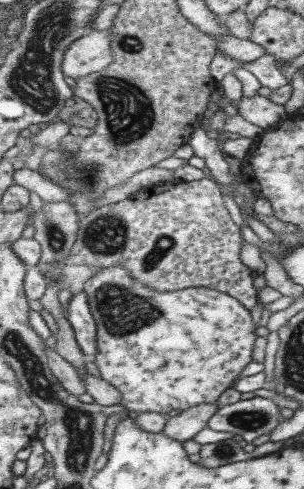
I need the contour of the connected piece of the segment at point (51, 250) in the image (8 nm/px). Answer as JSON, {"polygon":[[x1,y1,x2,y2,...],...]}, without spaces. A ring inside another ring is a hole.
{"polygon":[[70,202,44,205,43,210,34,213,34,220,32,222,37,232,35,238,42,244,44,249,43,258,39,266,49,281,58,281,61,284,61,290,65,288,70,290,66,276,64,276,64,267,66,265,61,265,60,261,72,255,72,249,79,240,82,218,78,213,78,209,76,209,76,205]]}

